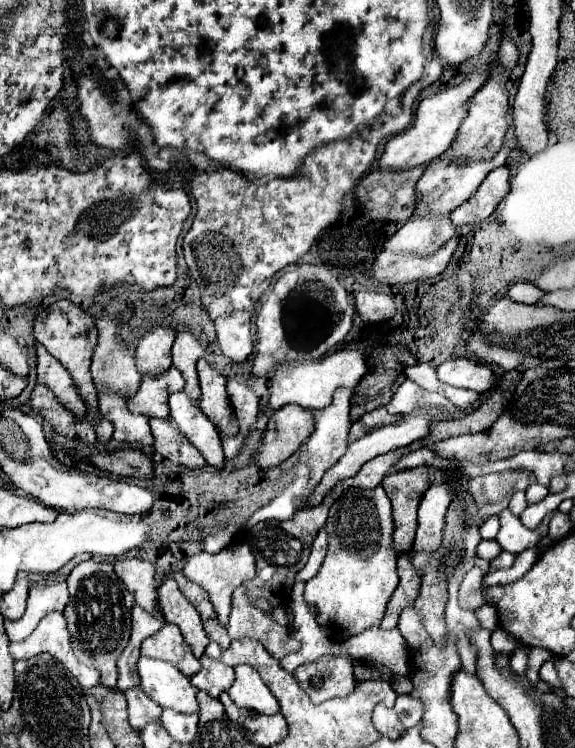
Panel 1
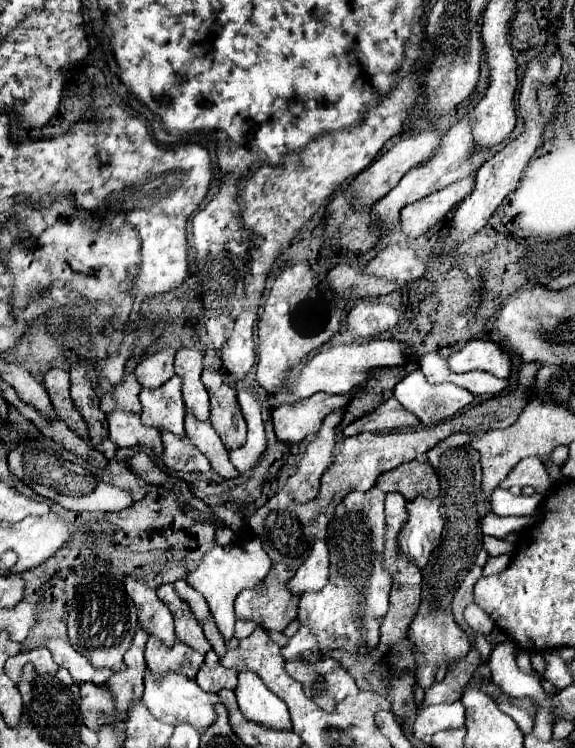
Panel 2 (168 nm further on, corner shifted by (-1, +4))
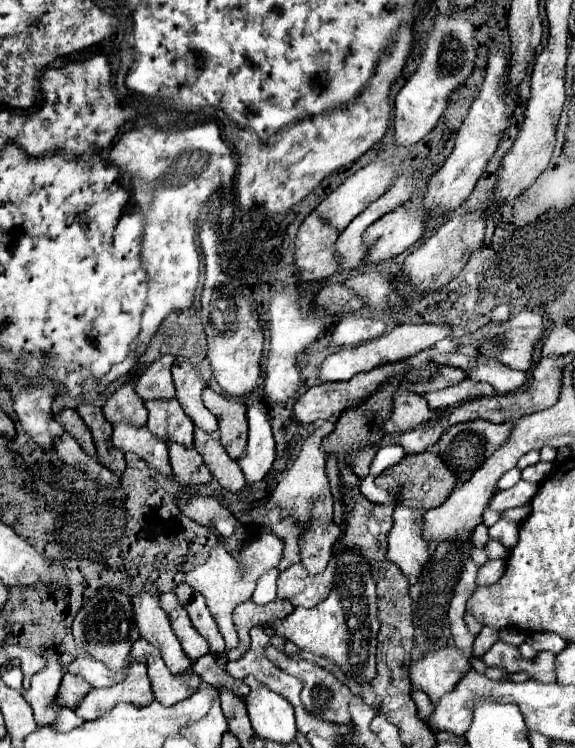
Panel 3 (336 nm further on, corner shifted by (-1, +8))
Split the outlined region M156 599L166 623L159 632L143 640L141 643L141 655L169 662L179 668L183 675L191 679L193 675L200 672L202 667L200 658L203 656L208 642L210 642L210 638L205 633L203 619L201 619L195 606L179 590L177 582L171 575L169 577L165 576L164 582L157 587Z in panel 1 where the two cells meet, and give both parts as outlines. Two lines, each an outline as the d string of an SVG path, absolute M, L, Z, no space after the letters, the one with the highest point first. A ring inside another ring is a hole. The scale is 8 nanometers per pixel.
M171 575L165 576L164 582L157 587L156 599L166 623L175 624L179 628L195 658L200 659L210 638L205 633L203 619L201 619L199 612L185 598Z
M165 623L159 632L145 638L141 643L141 655L169 662L190 679L202 667L175 624Z

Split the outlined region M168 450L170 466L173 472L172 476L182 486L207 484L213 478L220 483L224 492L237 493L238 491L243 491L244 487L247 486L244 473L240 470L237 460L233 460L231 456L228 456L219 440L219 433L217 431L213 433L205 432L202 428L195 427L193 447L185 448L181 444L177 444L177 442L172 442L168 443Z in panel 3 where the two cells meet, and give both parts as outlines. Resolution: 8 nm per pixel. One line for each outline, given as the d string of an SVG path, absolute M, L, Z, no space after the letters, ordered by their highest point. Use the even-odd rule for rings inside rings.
M195 427L193 432L193 448L198 450L208 466L212 477L220 483L224 492L237 493L247 486L244 473L240 470L237 460L228 456L224 446L219 440L217 431L205 432L202 428Z
M172 442L168 443L168 450L172 476L180 485L203 485L212 481L212 473L196 448L185 448Z

